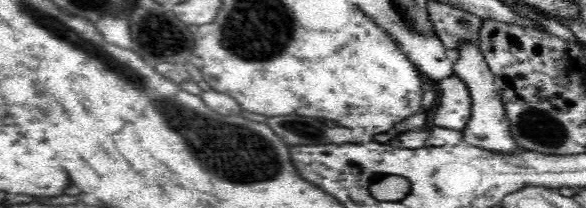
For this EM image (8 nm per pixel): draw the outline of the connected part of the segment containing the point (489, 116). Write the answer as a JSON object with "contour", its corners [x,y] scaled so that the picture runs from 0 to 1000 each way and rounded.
{"contour":[[[788,188],[782,212],[783,274],[775,298],[775,356],[800,418],[805,490],[805,543],[800,587],[788,625],[790,688],[804,702],[816,702],[843,726],[879,726],[884,702],[874,668],[869,635],[869,582],[863,563],[858,486],[850,423],[843,409],[843,365],[833,308],[828,298],[824,255],[811,207],[802,207],[797,188]]]}

